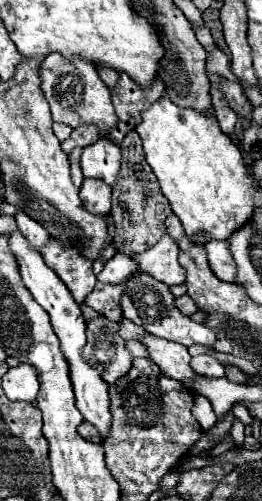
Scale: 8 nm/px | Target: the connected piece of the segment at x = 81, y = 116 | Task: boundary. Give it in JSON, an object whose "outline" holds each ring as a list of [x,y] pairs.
{"outline":[[[48,54],[40,66],[40,78],[40,88],[50,104],[54,122],[62,122],[72,128],[78,128],[80,124],[96,124],[102,136],[108,132],[108,128],[116,124],[116,114],[110,102],[110,90],[100,80],[92,62],[86,62],[80,56]]]}

